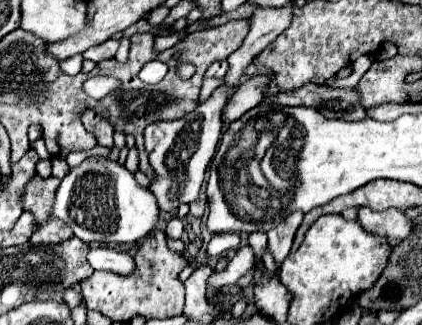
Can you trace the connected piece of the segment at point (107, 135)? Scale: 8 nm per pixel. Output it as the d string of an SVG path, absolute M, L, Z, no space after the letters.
M85 109L81 113L83 117L83 125L97 137L99 145L105 145L107 149L113 147L113 129L111 123L105 117L99 117L93 109Z

